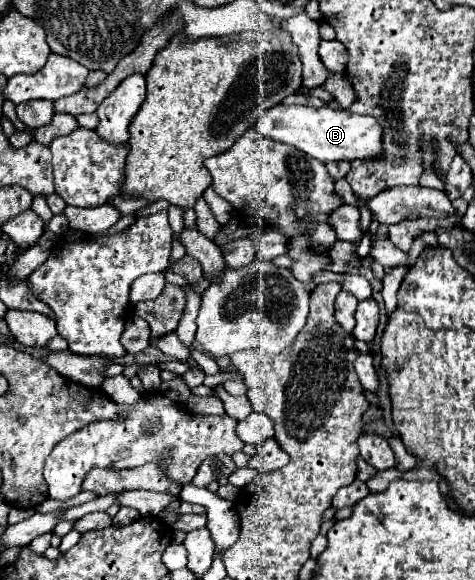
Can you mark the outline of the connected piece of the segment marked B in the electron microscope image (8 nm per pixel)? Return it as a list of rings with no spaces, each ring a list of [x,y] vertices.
[[[281,103],[265,111],[257,119],[255,129],[269,139],[293,145],[299,151],[323,163],[383,157],[383,127],[369,115],[355,115],[347,109],[335,109],[331,105],[315,109],[315,107]]]

